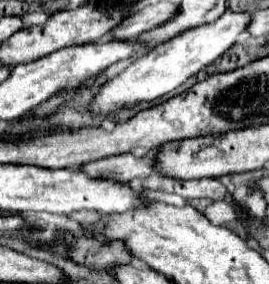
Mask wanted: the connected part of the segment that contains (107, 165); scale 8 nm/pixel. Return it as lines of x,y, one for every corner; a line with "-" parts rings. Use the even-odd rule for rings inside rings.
157,149
149,151
145,157
133,157
131,153
125,155
113,155
105,159
91,161
89,165
81,165
79,169
83,173
89,173
89,177
117,177
117,181
129,181
137,175
149,175
153,171

